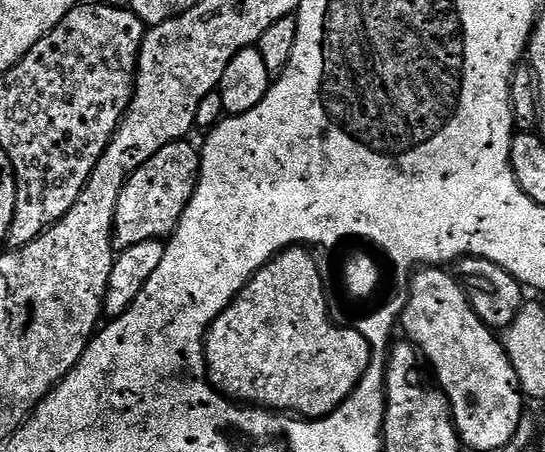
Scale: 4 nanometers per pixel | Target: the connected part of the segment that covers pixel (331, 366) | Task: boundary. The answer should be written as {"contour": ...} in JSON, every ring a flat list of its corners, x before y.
{"contour":[[292,247,283,250,269,262,263,265,251,277,250,283,240,291,235,298,217,315,217,319,212,323,211,328,207,330,207,339,205,342,205,352,207,355,207,378,216,388,219,388,226,396,239,403,260,407,269,411,297,411,300,416,307,419,316,417,327,417,338,406,348,398,348,395,354,393,360,379,365,375,365,371,371,365,371,344,365,339,365,335,359,332,358,328,342,329,339,325,331,322,331,317,327,314,327,297,323,294,325,290,325,277,321,272,321,265,314,261,307,253,308,250,303,247]]}

